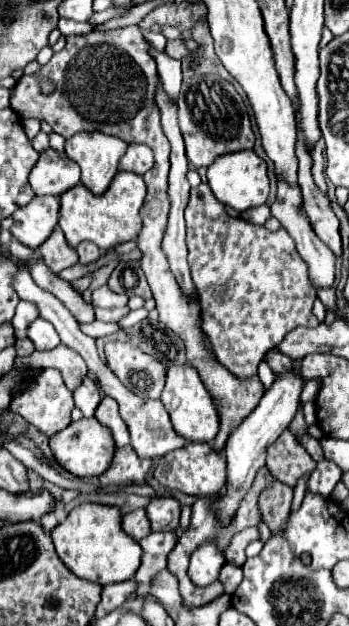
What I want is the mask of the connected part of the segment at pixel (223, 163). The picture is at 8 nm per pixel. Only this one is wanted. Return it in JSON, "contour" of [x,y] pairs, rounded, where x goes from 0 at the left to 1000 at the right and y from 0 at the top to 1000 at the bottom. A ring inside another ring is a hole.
{"contour":[[[676,241],[625,251],[596,267],[596,296],[613,315],[636,324],[665,331],[682,340],[699,340],[722,331],[745,331],[762,324],[774,308],[774,289],[762,280],[762,257],[745,254],[728,241]]]}

